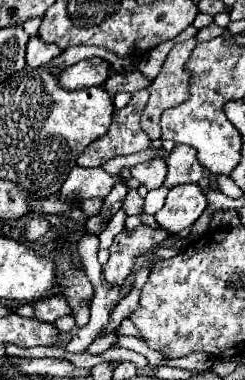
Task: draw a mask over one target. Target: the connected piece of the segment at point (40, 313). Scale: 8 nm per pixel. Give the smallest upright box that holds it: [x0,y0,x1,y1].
[32,296,70,322]

